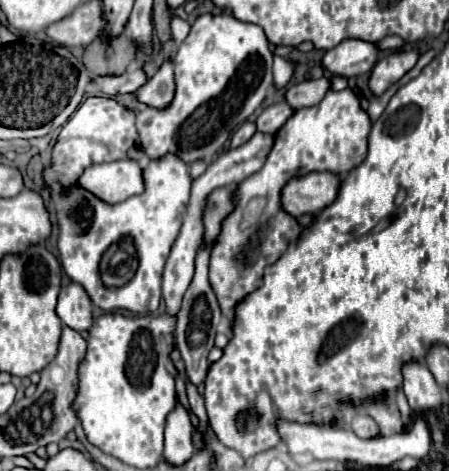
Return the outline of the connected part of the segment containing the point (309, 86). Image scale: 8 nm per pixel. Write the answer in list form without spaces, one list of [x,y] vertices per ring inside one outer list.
[[[325,77],[317,81],[301,81],[297,85],[291,85],[285,89],[285,101],[293,111],[317,105],[329,89],[329,81]]]

